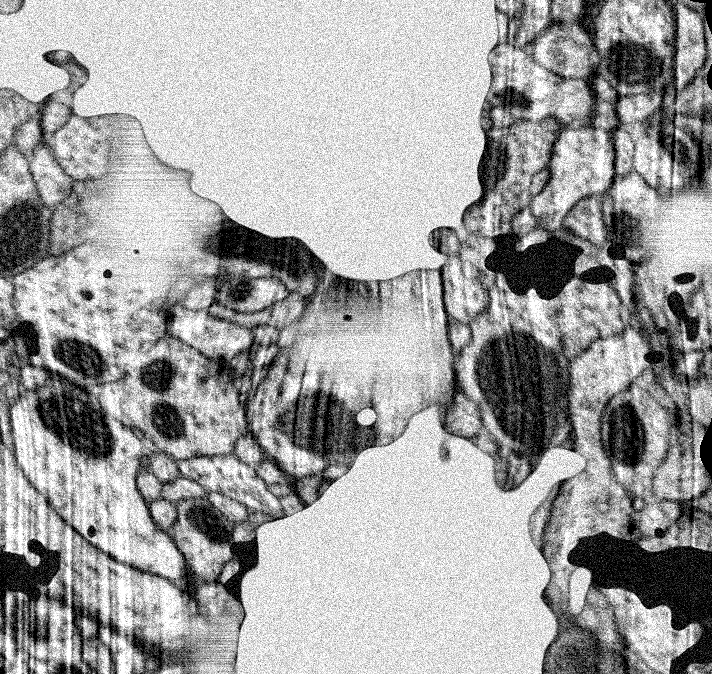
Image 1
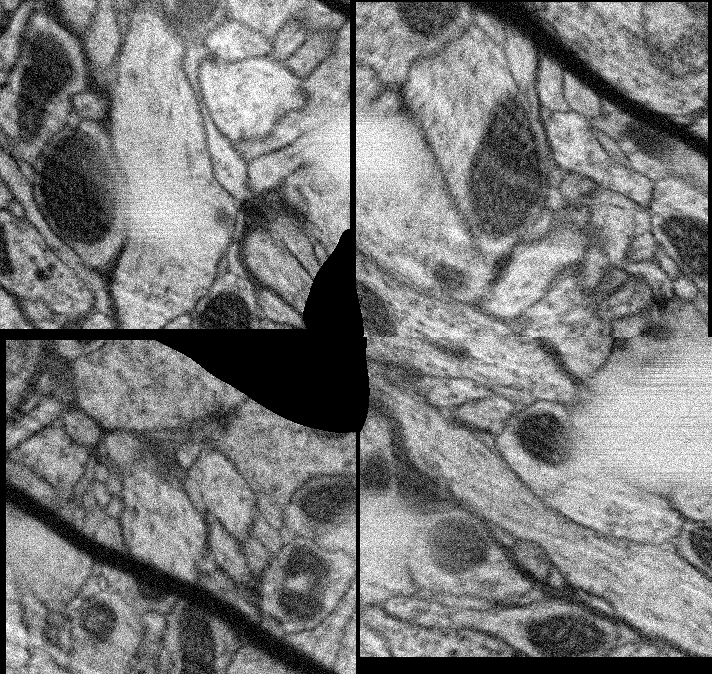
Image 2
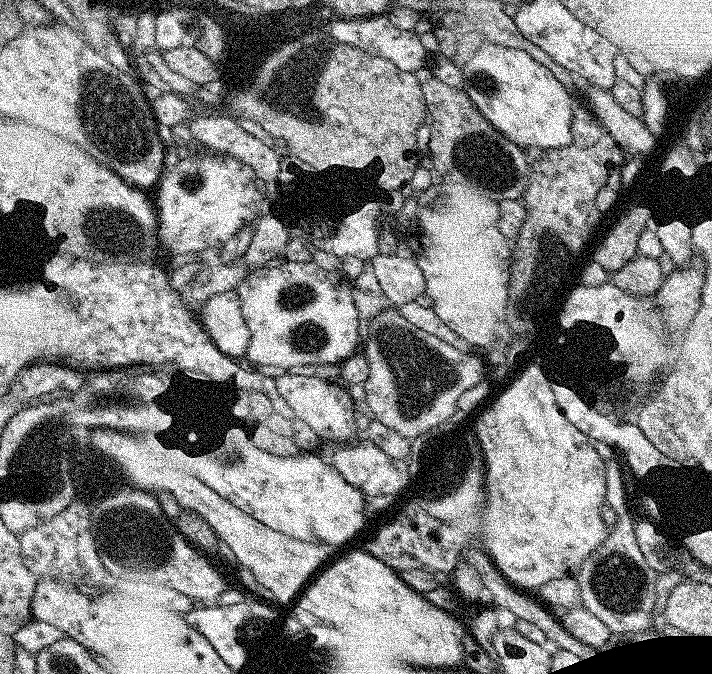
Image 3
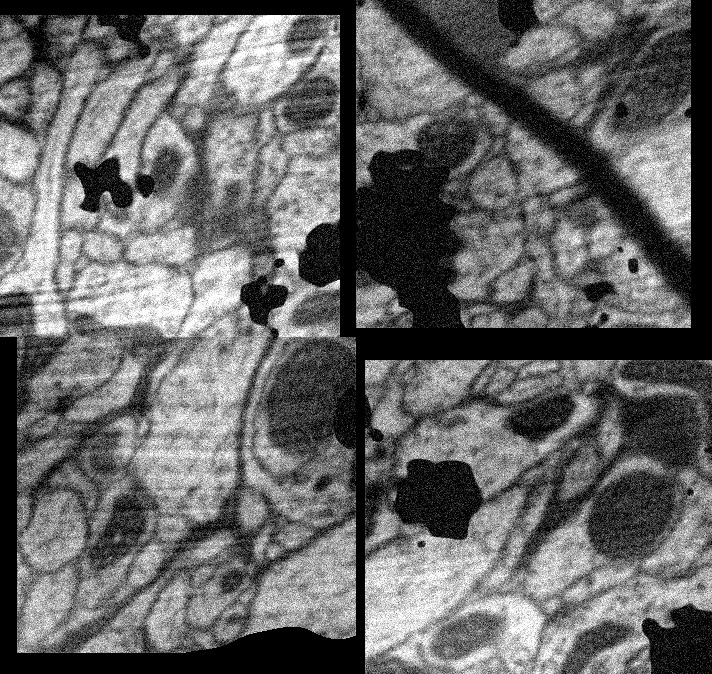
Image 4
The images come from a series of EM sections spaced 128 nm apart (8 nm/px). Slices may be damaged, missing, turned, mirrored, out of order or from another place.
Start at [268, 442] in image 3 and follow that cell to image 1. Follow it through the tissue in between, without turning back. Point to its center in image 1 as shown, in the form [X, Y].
[205, 535]

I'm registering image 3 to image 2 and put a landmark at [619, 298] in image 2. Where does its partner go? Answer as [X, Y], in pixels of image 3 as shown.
[245, 266]

